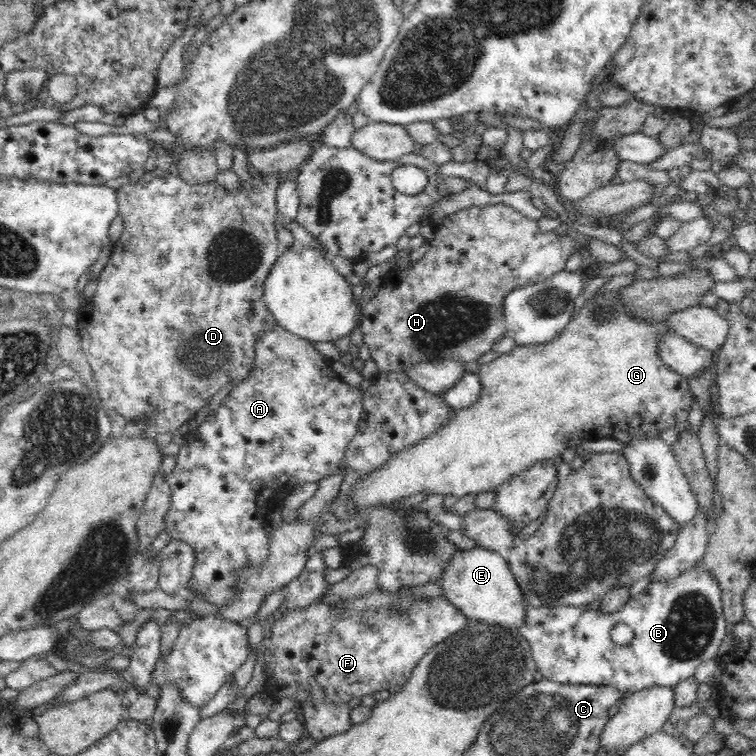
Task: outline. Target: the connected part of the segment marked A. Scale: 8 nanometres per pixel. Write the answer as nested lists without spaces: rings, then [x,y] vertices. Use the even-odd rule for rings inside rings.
[[[277,325],[274,330],[258,338],[255,345],[255,364],[250,377],[235,385],[222,404],[212,412],[207,419],[190,435],[187,436],[186,444],[179,448],[176,468],[171,475],[165,476],[166,483],[171,490],[171,505],[167,510],[163,527],[170,532],[171,540],[181,540],[189,544],[195,552],[195,565],[189,580],[191,592],[197,596],[203,596],[210,604],[224,609],[228,604],[234,602],[238,594],[238,584],[240,584],[240,574],[242,570],[248,568],[258,568],[270,554],[268,544],[270,544],[269,513],[276,507],[282,507],[282,502],[297,486],[306,483],[319,484],[324,478],[331,476],[340,466],[343,454],[349,442],[356,434],[359,418],[362,416],[364,391],[360,387],[352,387],[345,383],[341,376],[337,375],[328,364],[328,358],[322,356],[309,341],[296,337],[291,332],[286,331],[282,326]]]

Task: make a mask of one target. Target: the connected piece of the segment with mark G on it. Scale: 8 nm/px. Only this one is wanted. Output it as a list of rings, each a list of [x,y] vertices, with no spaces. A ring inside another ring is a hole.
[[[610,290],[605,293],[594,293],[585,300],[585,303],[579,303],[574,317],[568,323],[567,328],[561,334],[554,338],[551,342],[542,345],[523,345],[516,346],[509,354],[498,356],[496,360],[480,367],[479,376],[482,383],[482,393],[479,402],[474,407],[455,410],[452,420],[448,420],[436,434],[432,434],[430,438],[426,438],[420,444],[414,444],[398,454],[394,454],[389,462],[379,470],[370,475],[363,477],[354,490],[352,490],[352,505],[358,505],[362,511],[371,509],[376,505],[390,505],[394,501],[401,501],[406,496],[412,496],[419,492],[429,494],[451,494],[457,498],[465,494],[480,494],[481,492],[490,492],[496,490],[498,486],[502,486],[504,482],[521,474],[524,470],[530,469],[537,463],[554,459],[558,455],[562,455],[564,450],[568,448],[580,448],[584,442],[590,440],[604,440],[604,438],[613,438],[614,440],[626,443],[634,438],[660,438],[660,432],[664,428],[674,428],[680,422],[686,422],[690,411],[693,408],[693,393],[689,387],[688,378],[681,376],[670,370],[662,361],[659,354],[659,343],[661,339],[672,332],[666,321],[646,321],[646,319],[634,317],[628,313],[626,305],[620,301],[618,291]]]

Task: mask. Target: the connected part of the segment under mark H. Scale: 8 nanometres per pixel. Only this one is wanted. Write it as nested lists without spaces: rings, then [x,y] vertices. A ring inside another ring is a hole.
[[[489,204],[486,206],[469,206],[468,208],[457,210],[454,214],[445,216],[437,224],[434,239],[429,243],[428,251],[416,262],[410,262],[407,268],[392,268],[382,279],[381,287],[370,302],[364,304],[362,309],[361,330],[364,333],[364,344],[368,347],[372,361],[378,366],[379,373],[406,373],[415,365],[422,362],[456,360],[463,364],[478,361],[478,359],[493,350],[493,347],[502,338],[505,338],[506,323],[504,316],[504,302],[506,295],[514,288],[526,286],[536,282],[542,282],[550,278],[553,274],[564,270],[564,264],[570,254],[580,247],[582,243],[576,243],[571,237],[563,237],[558,233],[541,232],[538,221],[529,219],[513,206],[505,204]]]

